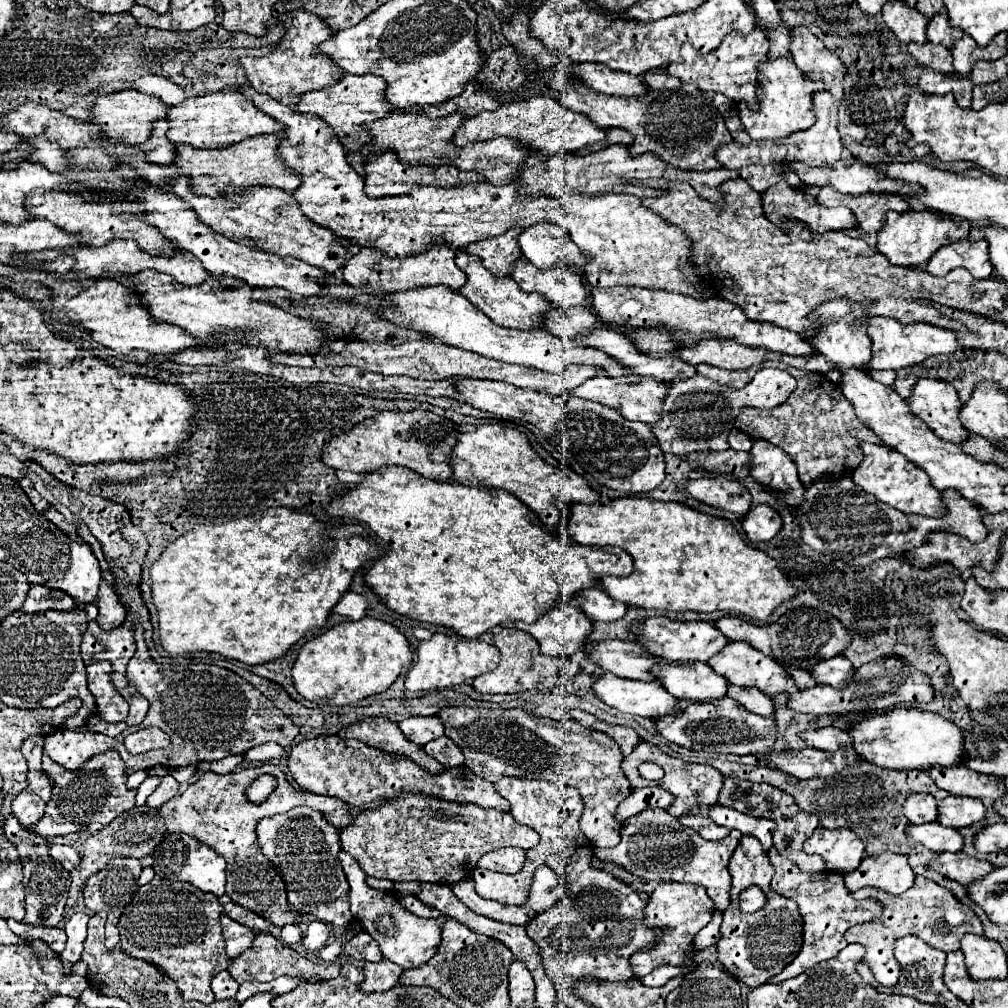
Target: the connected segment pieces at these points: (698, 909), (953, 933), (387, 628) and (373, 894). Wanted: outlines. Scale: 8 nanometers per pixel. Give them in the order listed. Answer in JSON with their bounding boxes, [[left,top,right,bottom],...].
[[630,882,714,978],[846,876,984,986],[292,616,412,706],[338,850,442,968]]

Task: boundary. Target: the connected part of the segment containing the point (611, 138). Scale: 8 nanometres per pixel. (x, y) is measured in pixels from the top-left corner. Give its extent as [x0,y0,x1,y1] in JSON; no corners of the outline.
[604,128,634,146]

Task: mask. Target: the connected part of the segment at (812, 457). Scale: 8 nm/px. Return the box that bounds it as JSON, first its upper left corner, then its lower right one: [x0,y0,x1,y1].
[734,360,880,484]

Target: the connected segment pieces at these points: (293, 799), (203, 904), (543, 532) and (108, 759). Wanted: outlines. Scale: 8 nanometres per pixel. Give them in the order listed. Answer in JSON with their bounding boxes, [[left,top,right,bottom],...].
[[160,762,352,926],[120,878,228,1004],[326,466,634,638],[30,750,136,838]]

